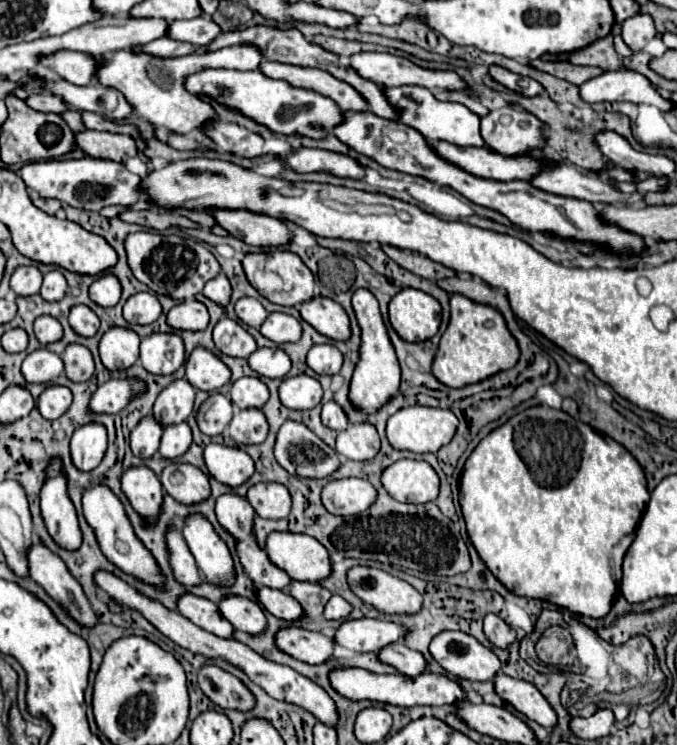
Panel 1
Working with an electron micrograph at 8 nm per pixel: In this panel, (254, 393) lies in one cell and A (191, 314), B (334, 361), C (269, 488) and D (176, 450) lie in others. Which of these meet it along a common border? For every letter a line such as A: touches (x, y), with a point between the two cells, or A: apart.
A: apart
B: apart
C: apart
D: apart

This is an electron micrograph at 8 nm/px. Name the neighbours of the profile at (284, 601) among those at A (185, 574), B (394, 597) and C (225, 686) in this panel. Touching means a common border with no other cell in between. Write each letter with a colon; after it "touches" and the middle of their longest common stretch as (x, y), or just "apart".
A: apart
B: apart
C: apart

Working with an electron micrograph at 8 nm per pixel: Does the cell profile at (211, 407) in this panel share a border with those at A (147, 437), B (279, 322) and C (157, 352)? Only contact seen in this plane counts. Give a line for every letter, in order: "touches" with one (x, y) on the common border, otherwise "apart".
A: apart
B: apart
C: apart

